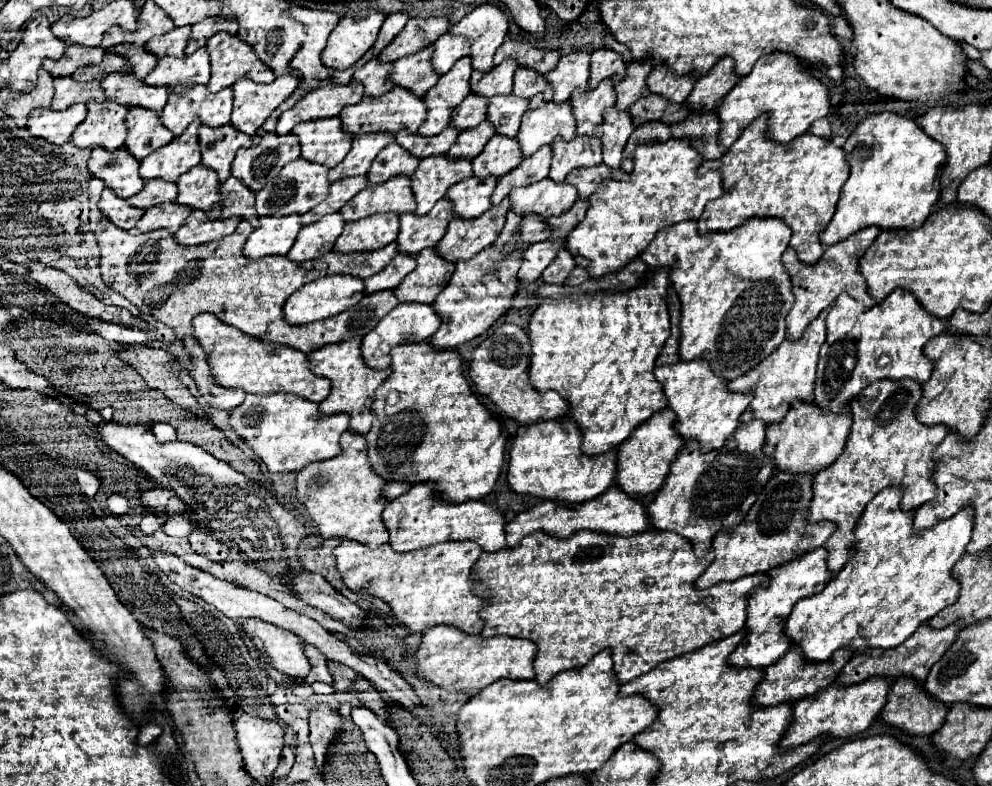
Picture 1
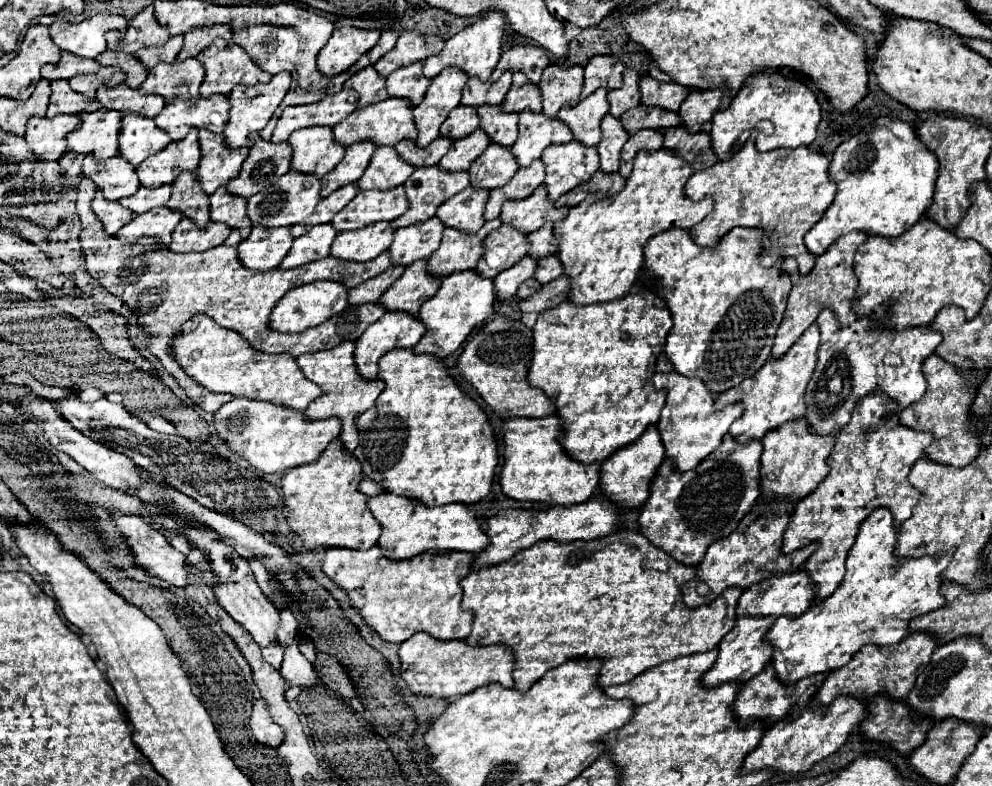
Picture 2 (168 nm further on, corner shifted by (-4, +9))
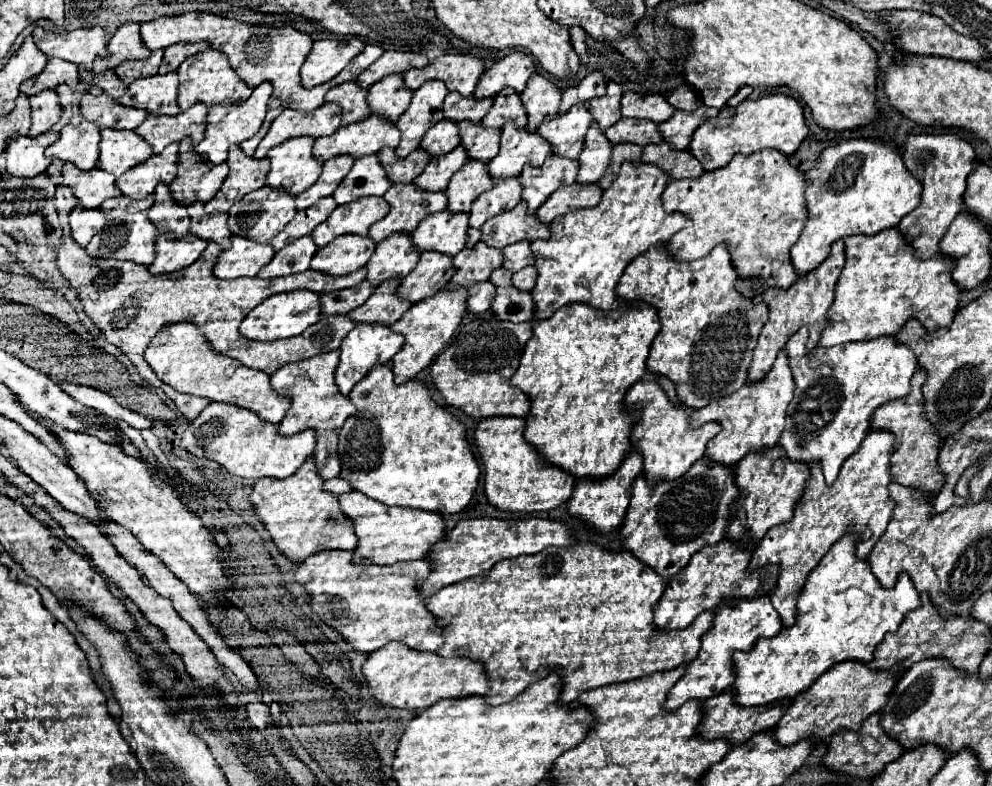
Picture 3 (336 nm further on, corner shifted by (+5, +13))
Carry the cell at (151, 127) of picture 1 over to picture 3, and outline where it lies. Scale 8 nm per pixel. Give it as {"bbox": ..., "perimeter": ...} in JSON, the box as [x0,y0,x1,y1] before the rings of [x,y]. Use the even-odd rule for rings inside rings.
{"bbox":[97,131,151,177],"perimeter":[[[101,131],[99,143],[99,163],[97,167],[113,173],[115,177],[123,175],[127,169],[145,163],[151,157],[151,149],[135,131]]]}

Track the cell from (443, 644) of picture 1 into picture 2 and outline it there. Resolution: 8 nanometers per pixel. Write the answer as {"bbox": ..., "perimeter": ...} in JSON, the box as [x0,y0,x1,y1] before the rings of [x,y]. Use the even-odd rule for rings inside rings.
{"bbox":[398,631,516,699],"perimeter":[[[420,631],[400,645],[398,655],[402,661],[402,677],[410,685],[412,693],[418,695],[456,699],[488,683],[500,683],[504,687],[514,685],[512,671],[516,665],[516,655],[510,647],[506,647],[506,643],[470,647],[464,639],[442,641]]]}

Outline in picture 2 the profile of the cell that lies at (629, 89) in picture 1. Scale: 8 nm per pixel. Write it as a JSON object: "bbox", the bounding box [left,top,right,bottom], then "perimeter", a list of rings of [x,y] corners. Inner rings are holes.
{"bbox":[608,67,640,117],"perimeter":[[[628,67],[624,71],[624,83],[620,89],[614,89],[608,93],[610,101],[610,113],[620,117],[624,111],[640,105],[640,73],[634,67]]]}

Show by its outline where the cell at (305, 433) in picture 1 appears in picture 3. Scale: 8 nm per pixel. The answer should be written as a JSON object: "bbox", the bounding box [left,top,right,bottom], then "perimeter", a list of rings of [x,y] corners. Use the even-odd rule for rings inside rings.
{"bbox":[181,403,315,479],"perimeter":[[[209,403],[195,421],[191,421],[181,437],[181,447],[197,459],[217,461],[223,471],[243,479],[273,477],[285,479],[299,469],[307,457],[313,455],[315,431],[303,431],[299,435],[283,437],[277,433],[277,425],[263,423],[251,411],[231,407],[225,403]]]}

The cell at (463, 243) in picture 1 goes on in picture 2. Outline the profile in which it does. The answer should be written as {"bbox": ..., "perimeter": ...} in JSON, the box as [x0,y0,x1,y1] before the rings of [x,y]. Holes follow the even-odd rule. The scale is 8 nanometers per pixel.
{"bbox":[428,217,500,275],"perimeter":[[[500,217],[486,221],[478,233],[456,231],[454,227],[444,229],[444,237],[440,247],[428,259],[428,271],[432,275],[450,275],[454,271],[474,269],[480,253],[484,251],[484,239],[490,231],[500,227]]]}

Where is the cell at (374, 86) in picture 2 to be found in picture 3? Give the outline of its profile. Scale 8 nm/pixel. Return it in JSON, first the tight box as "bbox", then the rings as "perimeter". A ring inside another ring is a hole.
{"bbox":[325,81,371,125],"perimeter":[[[351,81],[351,83],[341,83],[339,87],[333,87],[325,95],[325,103],[337,103],[341,107],[341,125],[351,125],[371,115],[365,97],[367,97],[367,91],[357,87],[355,81]]]}

